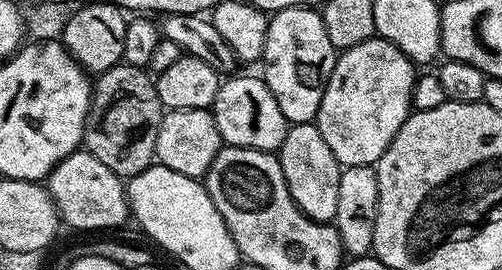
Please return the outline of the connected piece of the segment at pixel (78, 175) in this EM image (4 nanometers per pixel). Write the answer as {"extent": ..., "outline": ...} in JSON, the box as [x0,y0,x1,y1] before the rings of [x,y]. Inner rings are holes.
{"extent":[46,148,130,230],"outline":[[[83,148],[75,150],[66,160],[59,162],[48,175],[46,185],[65,227],[73,226],[76,230],[112,230],[115,226],[122,225],[124,221],[129,221],[130,207],[125,179],[110,172],[110,168],[106,168],[106,164],[98,160],[98,156],[88,153]]]}

